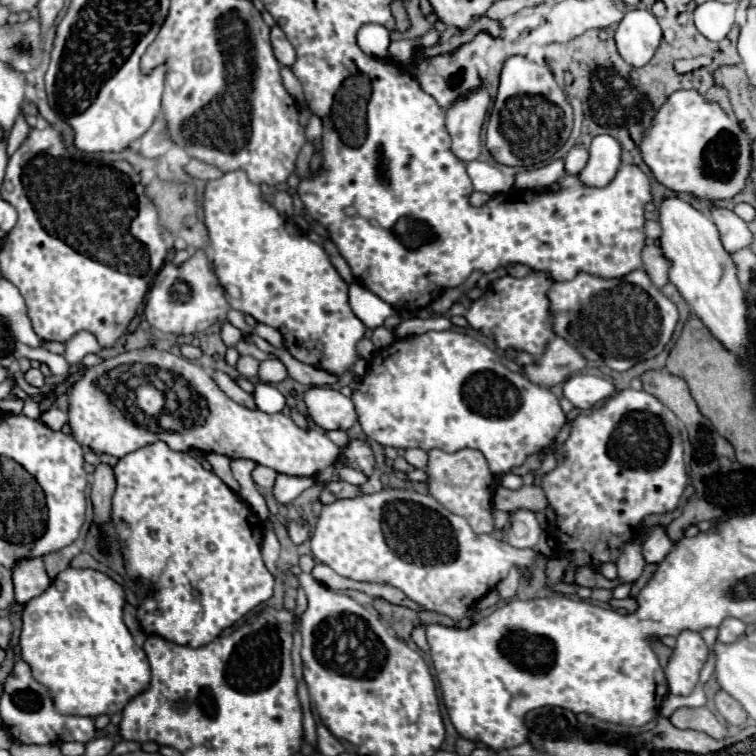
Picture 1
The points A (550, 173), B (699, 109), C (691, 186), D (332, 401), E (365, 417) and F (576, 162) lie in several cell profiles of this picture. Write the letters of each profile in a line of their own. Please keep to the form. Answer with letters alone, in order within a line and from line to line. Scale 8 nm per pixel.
A
B C
D
E
F

